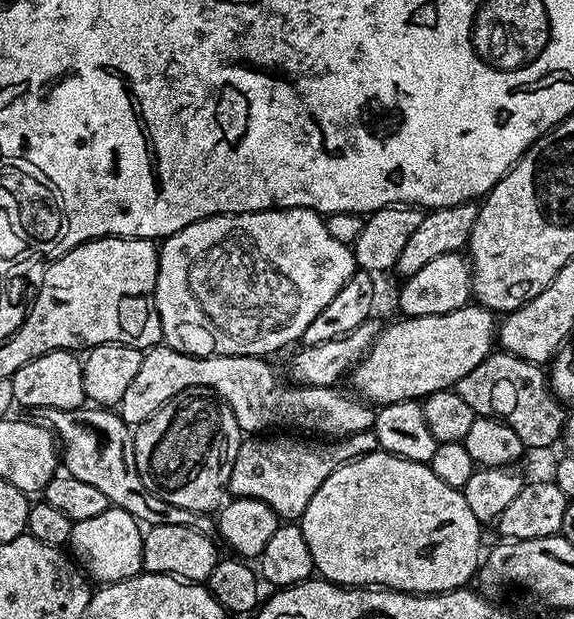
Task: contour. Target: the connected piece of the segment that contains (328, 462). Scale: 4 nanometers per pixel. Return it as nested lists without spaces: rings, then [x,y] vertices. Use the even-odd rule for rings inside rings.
[[[373,431],[332,440],[328,449],[323,445],[306,445],[287,436],[291,435],[255,435],[240,444],[231,472],[229,493],[232,498],[257,499],[273,507],[280,518],[299,519],[317,487],[325,483],[334,469],[379,449],[379,440]]]

